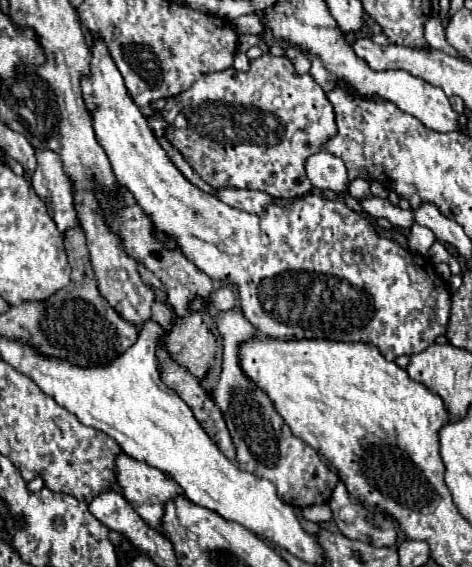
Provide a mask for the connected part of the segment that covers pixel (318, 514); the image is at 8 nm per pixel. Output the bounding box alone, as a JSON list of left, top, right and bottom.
[303,505,331,523]

